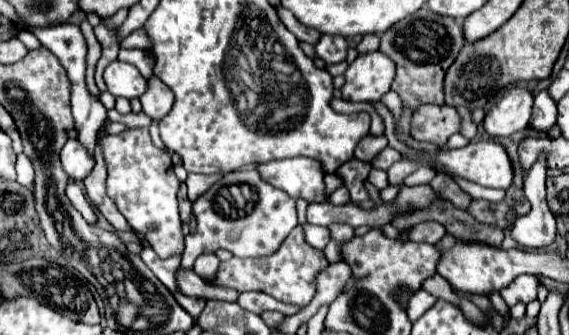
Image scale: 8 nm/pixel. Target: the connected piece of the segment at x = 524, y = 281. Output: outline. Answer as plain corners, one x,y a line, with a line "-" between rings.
520,275
516,281
512,281
512,285
508,285
508,289
502,289
500,295
512,307
518,301
530,303
536,297
536,287
538,287
538,281
534,275

